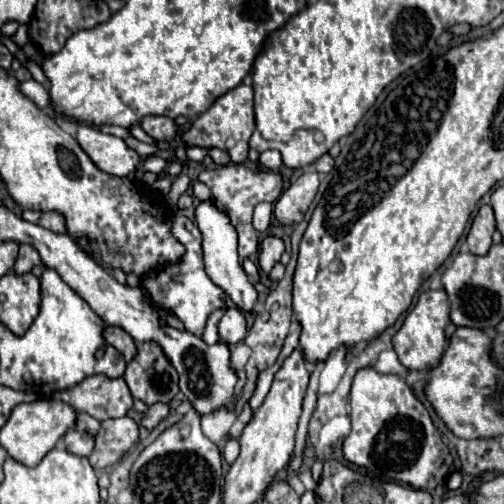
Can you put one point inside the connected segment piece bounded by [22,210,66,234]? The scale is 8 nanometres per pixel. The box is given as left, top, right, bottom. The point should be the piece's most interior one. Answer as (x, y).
(51, 220)

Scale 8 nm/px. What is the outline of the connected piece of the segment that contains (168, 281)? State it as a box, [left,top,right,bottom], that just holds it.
[142,216,226,336]

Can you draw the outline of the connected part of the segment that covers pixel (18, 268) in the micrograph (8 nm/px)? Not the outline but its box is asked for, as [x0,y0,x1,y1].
[14,244,40,274]

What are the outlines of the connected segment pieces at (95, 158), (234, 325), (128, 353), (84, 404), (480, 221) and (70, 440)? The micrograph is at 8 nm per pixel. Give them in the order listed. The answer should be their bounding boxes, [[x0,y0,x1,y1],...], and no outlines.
[[76,124,140,176],[218,308,246,346],[104,326,136,362],[54,376,134,422],[466,204,496,256],[62,430,94,456]]

